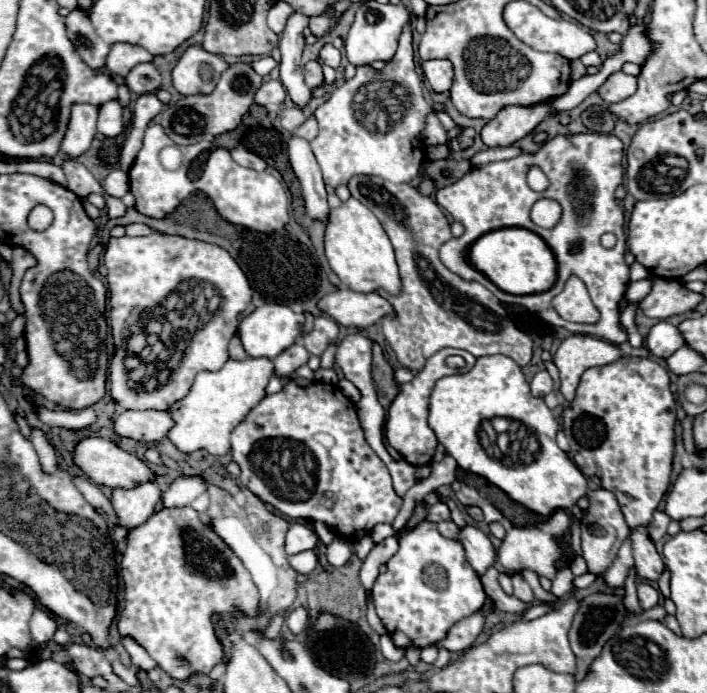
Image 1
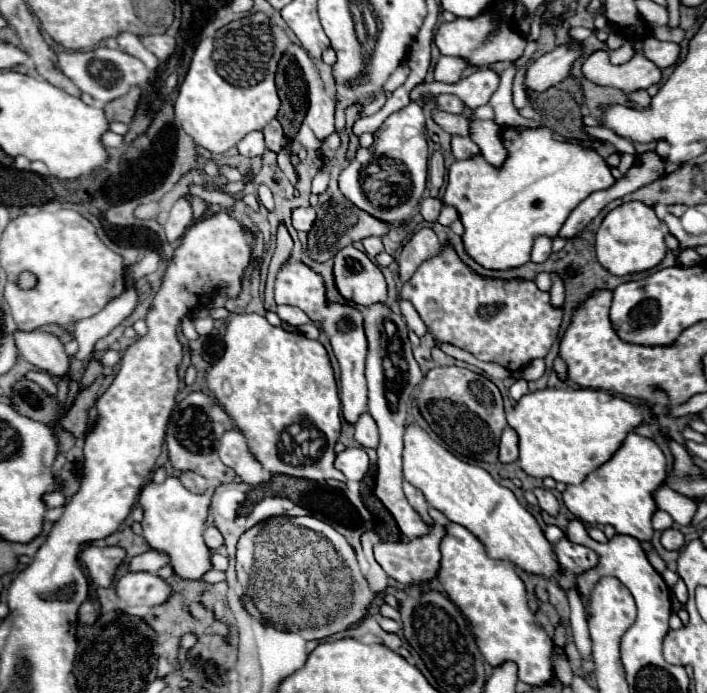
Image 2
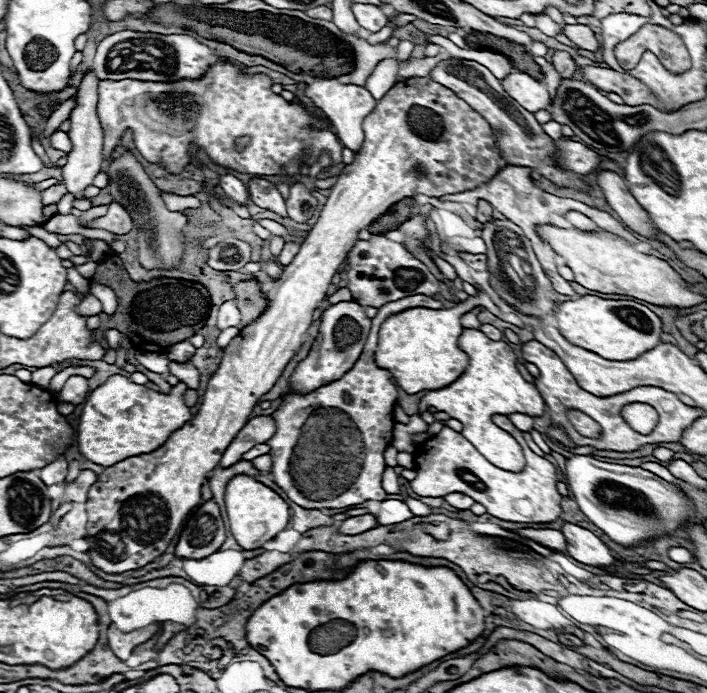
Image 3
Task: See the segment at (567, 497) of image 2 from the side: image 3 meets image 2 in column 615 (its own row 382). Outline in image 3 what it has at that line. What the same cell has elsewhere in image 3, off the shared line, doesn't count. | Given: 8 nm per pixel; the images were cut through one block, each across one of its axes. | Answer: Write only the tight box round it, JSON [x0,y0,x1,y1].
[418,330,546,424]

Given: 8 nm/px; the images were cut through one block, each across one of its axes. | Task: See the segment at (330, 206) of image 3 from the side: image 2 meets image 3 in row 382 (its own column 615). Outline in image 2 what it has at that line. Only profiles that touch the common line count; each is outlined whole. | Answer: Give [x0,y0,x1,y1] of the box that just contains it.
[596,200,666,276]

